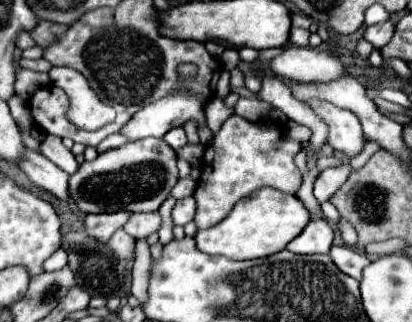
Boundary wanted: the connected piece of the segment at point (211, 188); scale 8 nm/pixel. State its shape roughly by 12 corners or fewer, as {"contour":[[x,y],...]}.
{"contour":[[231,115],[205,147],[197,229],[261,187],[295,195],[303,143]]}

